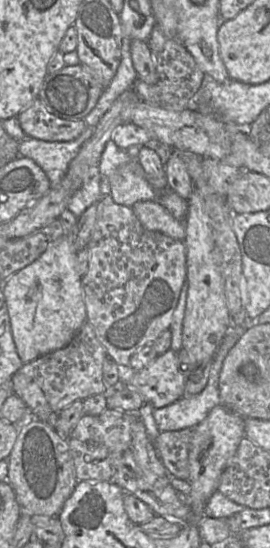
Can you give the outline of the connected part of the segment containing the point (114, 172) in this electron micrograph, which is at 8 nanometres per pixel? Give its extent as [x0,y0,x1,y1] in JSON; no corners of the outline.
[99,139,170,206]

